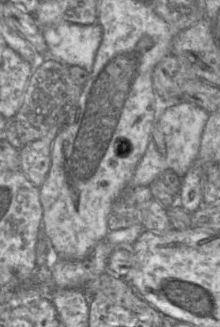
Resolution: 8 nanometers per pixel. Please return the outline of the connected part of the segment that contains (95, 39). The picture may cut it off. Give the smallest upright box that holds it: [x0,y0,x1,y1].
[43,22,102,72]

